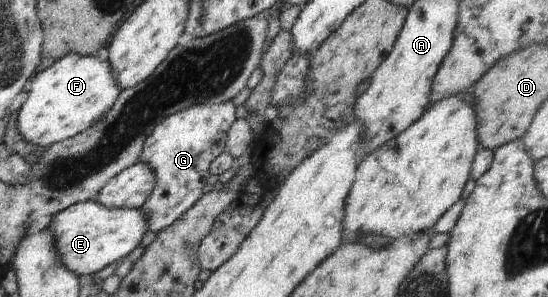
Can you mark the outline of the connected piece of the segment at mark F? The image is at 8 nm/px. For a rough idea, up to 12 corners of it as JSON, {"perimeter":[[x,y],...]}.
{"perimeter":[[69,53],[30,80],[29,144],[98,123],[120,92],[107,61]]}

